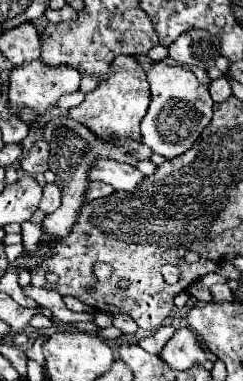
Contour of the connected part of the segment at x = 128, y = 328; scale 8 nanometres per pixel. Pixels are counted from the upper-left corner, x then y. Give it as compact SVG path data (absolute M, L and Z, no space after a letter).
M115 314L113 316L113 326L119 328L123 334L135 334L137 332L137 324L127 314Z

